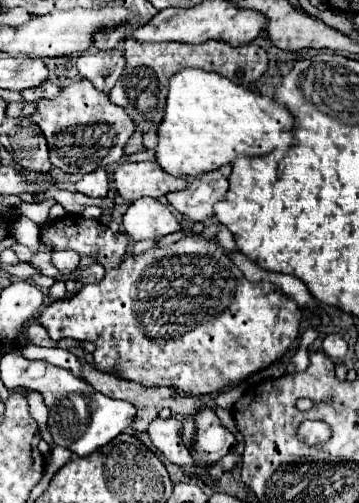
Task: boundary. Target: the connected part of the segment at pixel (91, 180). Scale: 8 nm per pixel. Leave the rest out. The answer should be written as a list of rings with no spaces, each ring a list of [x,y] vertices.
[[[97,168],[89,174],[85,174],[77,184],[75,190],[91,196],[91,198],[105,198],[109,192],[109,180],[107,180],[107,172],[103,168]]]

